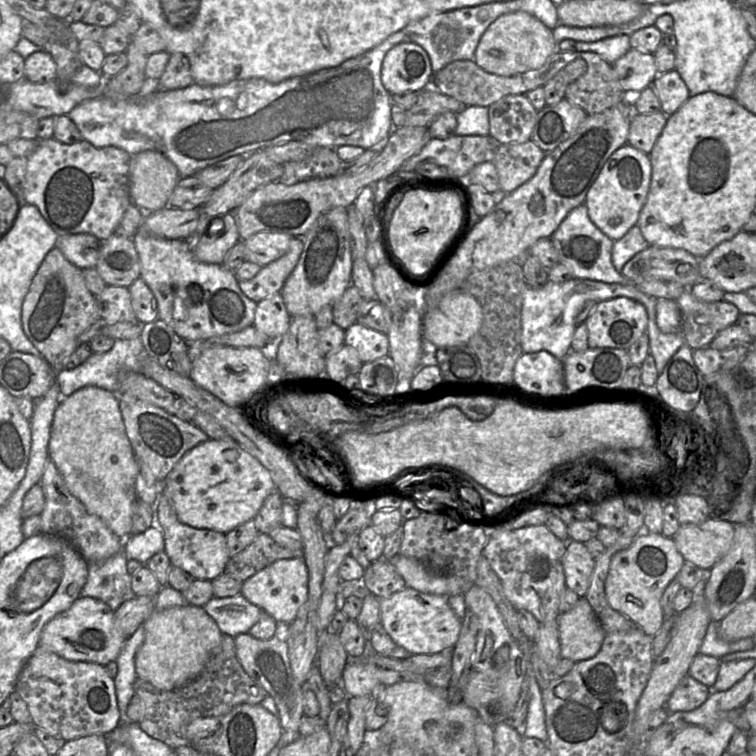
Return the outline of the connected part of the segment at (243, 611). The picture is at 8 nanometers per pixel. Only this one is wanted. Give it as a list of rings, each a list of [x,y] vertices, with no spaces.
[[[241,594],[225,598],[213,597],[203,608],[216,622],[221,633],[233,638],[242,633],[249,633],[260,614],[264,612]]]

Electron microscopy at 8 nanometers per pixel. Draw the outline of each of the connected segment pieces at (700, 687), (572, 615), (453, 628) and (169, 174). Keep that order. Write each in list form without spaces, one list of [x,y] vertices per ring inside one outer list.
[[[686,675],[670,695],[665,708],[669,713],[693,711],[710,696],[712,689]]]
[[[585,597],[580,598],[570,611],[559,615],[558,630],[561,658],[575,663],[594,657],[606,637]]]
[[[405,587],[388,598],[379,599],[380,625],[399,646],[411,655],[435,654],[453,649],[462,627],[448,603],[448,596],[419,592]]]
[[[147,150],[130,157],[130,198],[144,213],[167,207],[179,179],[176,166],[158,151]]]

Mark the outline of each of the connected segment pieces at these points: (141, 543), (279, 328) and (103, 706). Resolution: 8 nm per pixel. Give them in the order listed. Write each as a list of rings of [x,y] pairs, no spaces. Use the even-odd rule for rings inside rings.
[[[154,527],[140,534],[128,536],[123,541],[123,550],[127,560],[137,560],[144,566],[154,554],[164,551],[164,548],[163,534]]]
[[[281,293],[257,303],[253,326],[268,335],[271,340],[279,340],[290,327],[291,316],[287,312]]]
[[[38,647],[15,685],[27,704],[35,726],[65,741],[91,735],[107,735],[120,721],[114,680],[105,666],[93,662],[69,661],[46,648]]]

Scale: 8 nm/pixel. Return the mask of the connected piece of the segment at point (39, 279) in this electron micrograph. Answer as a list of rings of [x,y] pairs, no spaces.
[[[55,246],[40,264],[23,300],[21,324],[23,331],[41,356],[55,372],[64,369],[65,360],[78,346],[77,337],[100,319],[95,296],[87,289],[83,272],[71,264]]]

